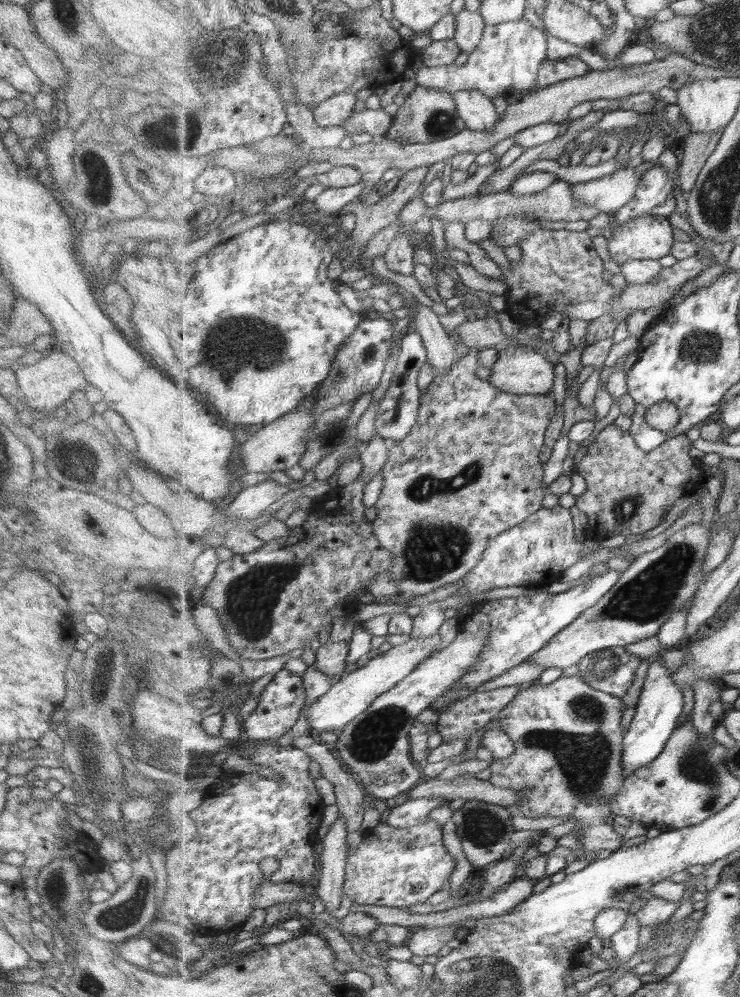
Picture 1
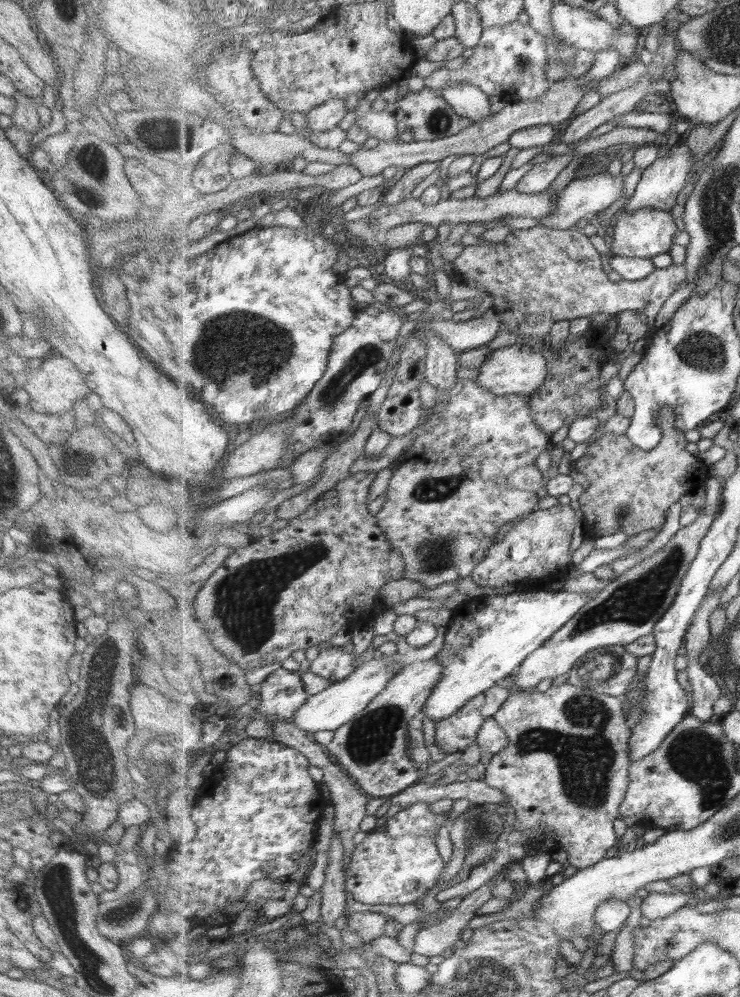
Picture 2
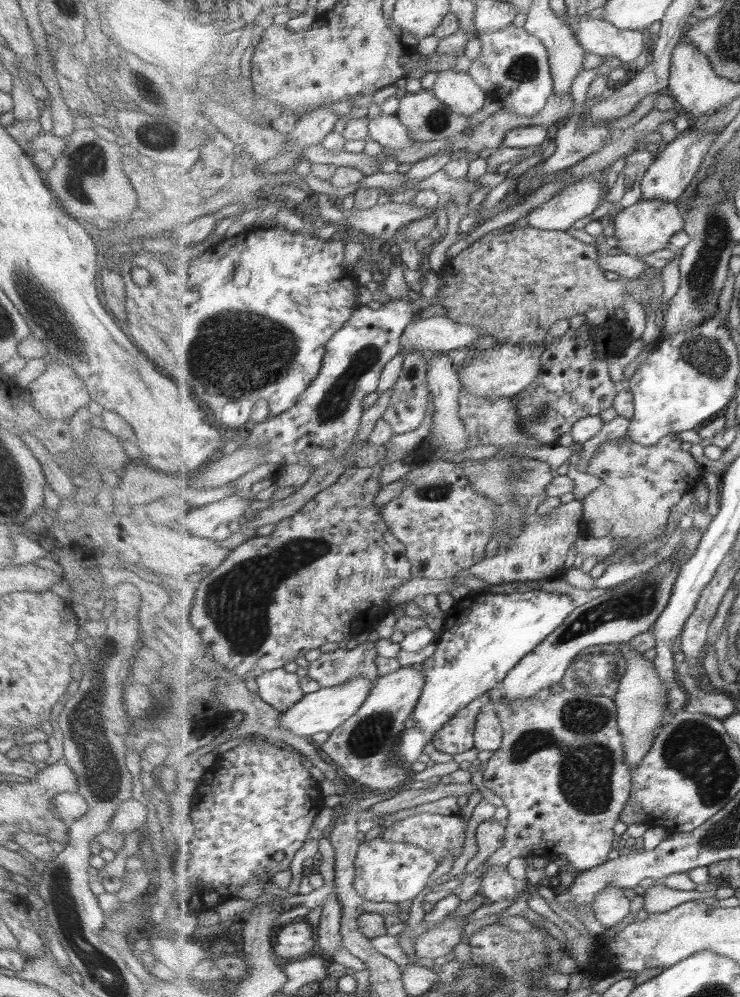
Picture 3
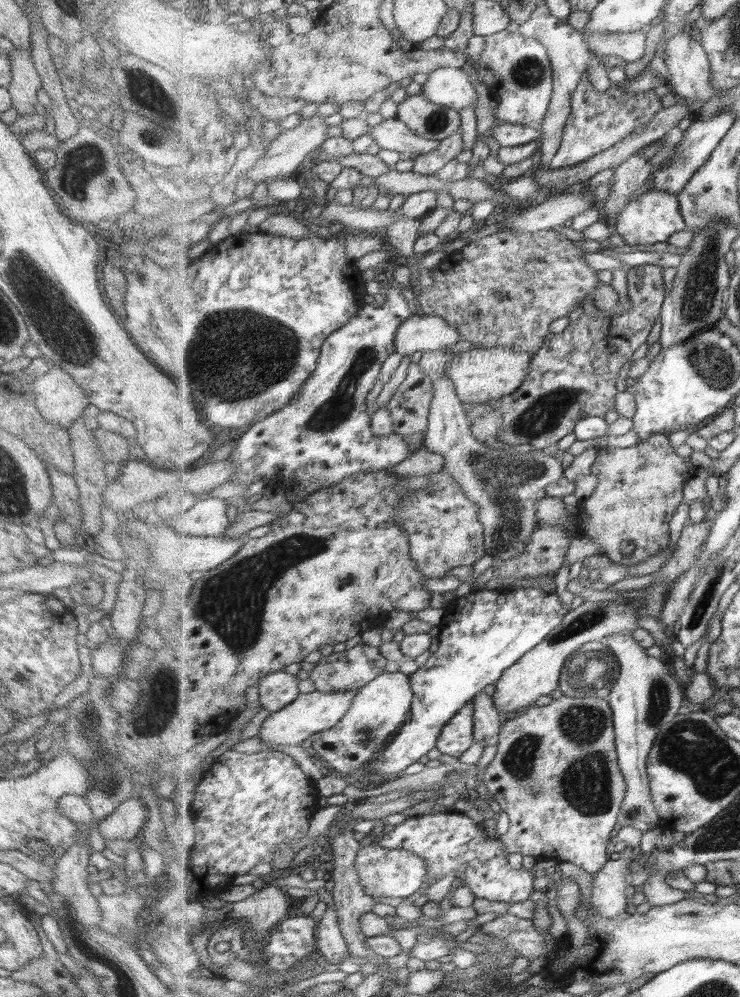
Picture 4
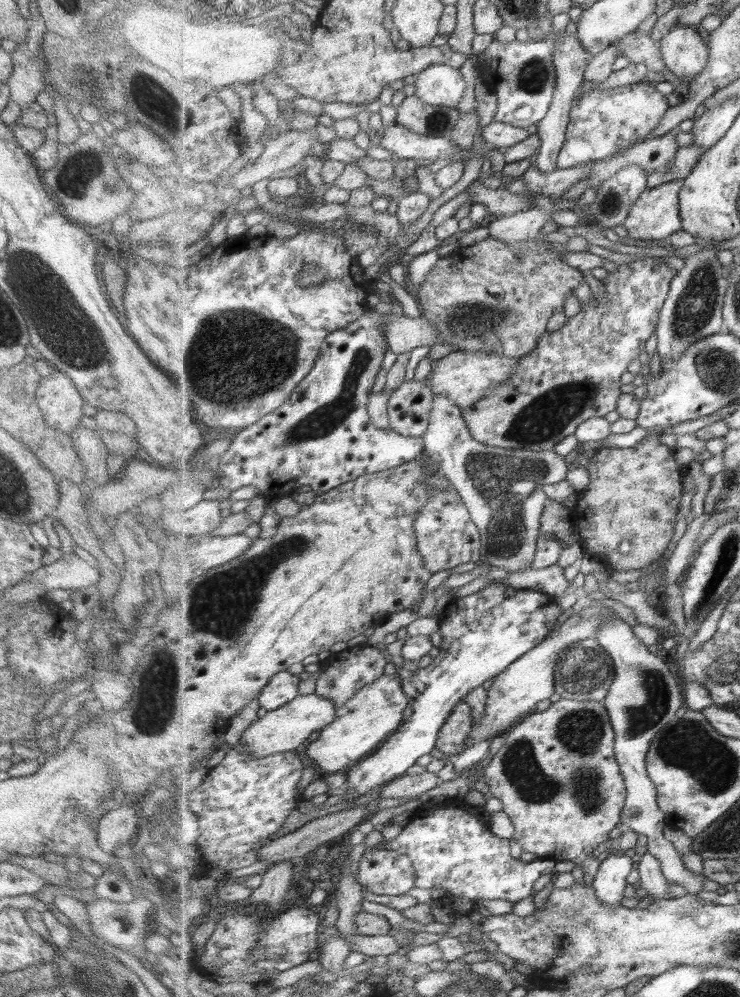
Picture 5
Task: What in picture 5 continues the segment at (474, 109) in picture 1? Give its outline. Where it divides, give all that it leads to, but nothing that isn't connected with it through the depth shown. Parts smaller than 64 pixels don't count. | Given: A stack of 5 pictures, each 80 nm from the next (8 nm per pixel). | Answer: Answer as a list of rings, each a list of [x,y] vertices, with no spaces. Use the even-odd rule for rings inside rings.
[[[446,64],[429,67],[410,81],[415,86],[415,94],[432,106],[457,108],[467,88],[459,69]]]

